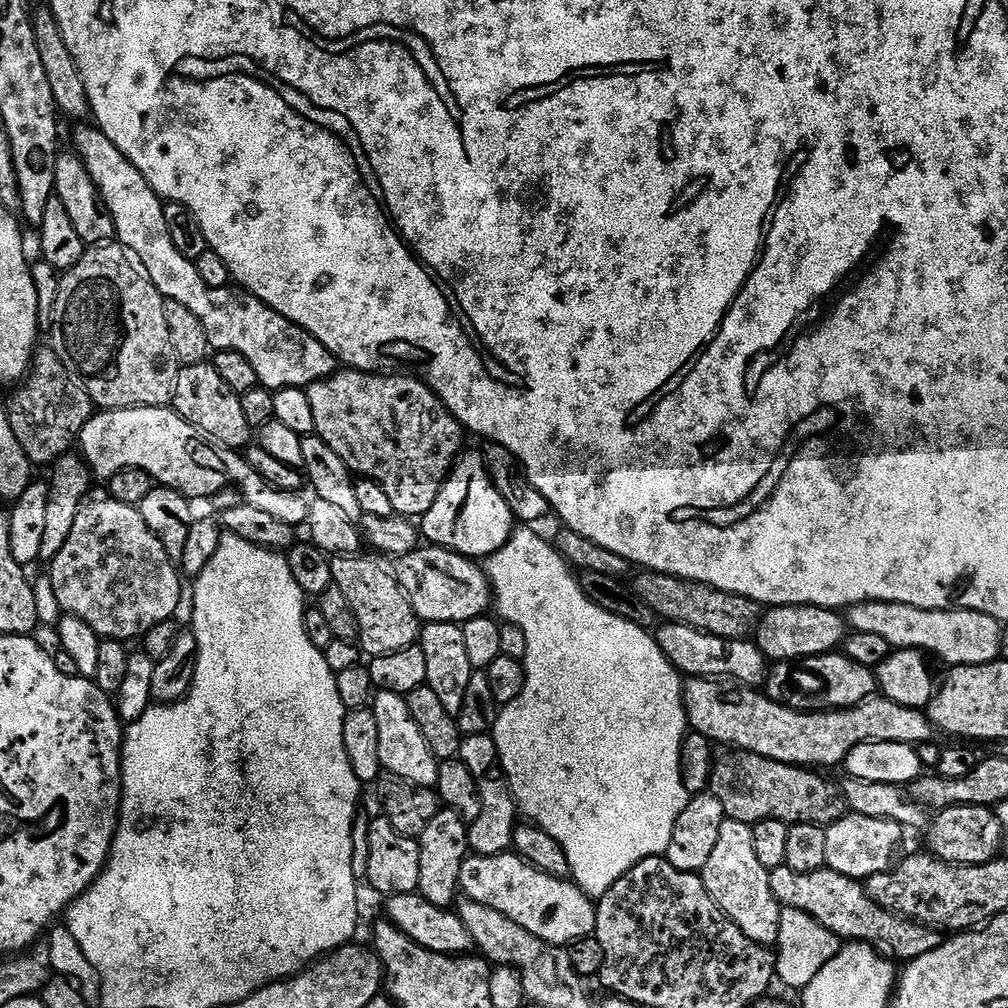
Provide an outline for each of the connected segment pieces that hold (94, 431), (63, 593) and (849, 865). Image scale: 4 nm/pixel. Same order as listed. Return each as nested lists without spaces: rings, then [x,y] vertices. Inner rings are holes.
[[[171,406],[109,408],[97,411],[88,419],[86,426],[80,432],[78,452],[84,457],[85,464],[90,466],[91,475],[95,479],[97,476],[100,482],[107,482],[118,470],[137,468],[146,470],[146,474],[150,474],[157,485],[172,488],[189,498],[195,498],[195,496],[209,498],[220,488],[235,485],[244,495],[245,504],[251,504],[252,507],[263,510],[264,513],[270,514],[270,518],[278,518],[278,522],[286,522],[293,526],[304,526],[308,522],[309,497],[302,496],[303,494],[299,491],[284,492],[280,488],[275,488],[273,484],[268,484],[248,465],[247,459],[237,449],[227,448],[209,440],[193,424],[186,422],[186,418],[179,416]]]
[[[107,490],[89,491],[84,505],[78,510],[78,518],[74,518],[66,546],[58,550],[50,562],[50,568],[54,594],[58,598],[61,613],[82,618],[90,630],[105,640],[139,641],[154,626],[173,619],[180,608],[182,576],[177,565],[168,557],[166,550],[162,550],[162,542],[154,538],[150,526],[146,526],[146,518],[142,518],[139,507],[118,502]]]
[[[849,814],[838,822],[827,825],[825,834],[828,867],[834,869],[838,874],[846,874],[846,878],[864,882],[868,877],[879,872],[889,871],[893,867],[894,861],[897,859],[896,847],[899,846],[900,839],[906,832],[894,820]]]

